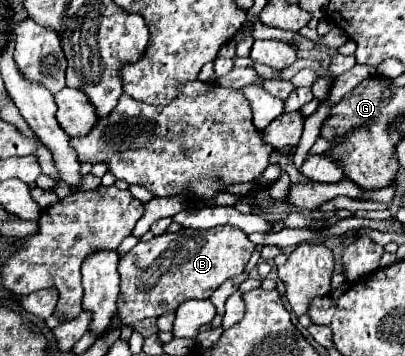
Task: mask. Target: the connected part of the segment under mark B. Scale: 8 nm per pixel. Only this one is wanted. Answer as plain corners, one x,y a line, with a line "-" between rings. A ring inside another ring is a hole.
216,226
210,230
192,230
192,228
180,228
174,234
160,234
154,236
150,242
138,242
128,254
120,258
118,274
120,274
120,296
118,296
118,316
124,326
136,324
144,318
158,318
166,312
176,310
186,300
206,300
212,296
212,292
226,282
228,278
234,278
244,272
250,254
254,250
254,244
248,240
248,236
236,228
236,226

